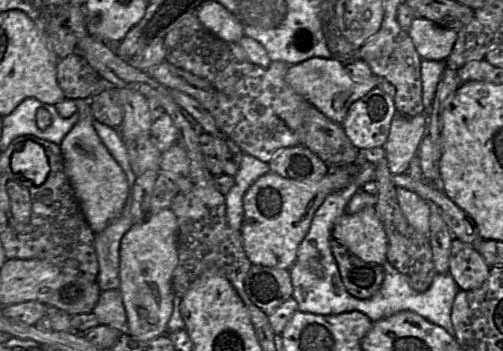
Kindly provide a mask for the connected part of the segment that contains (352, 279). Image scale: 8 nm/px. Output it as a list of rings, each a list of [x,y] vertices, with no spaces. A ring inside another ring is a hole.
[[[333,238],[329,245],[347,292],[357,299],[375,296],[385,278],[383,265],[364,262]]]

